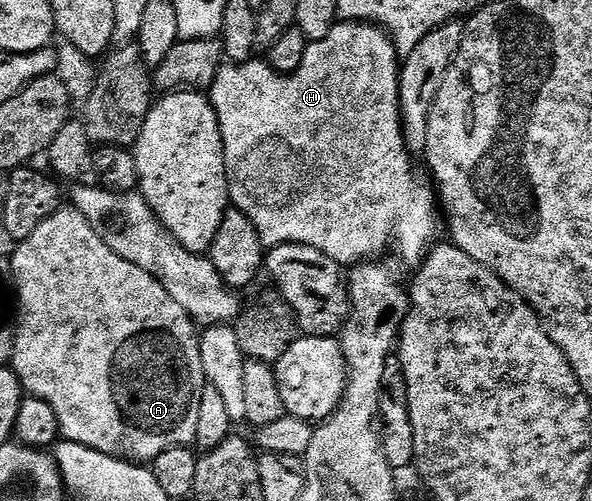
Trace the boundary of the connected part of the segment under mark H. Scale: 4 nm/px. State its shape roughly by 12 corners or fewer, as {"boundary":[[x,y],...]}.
{"boundary":[[340,20],[293,74],[210,88],[265,247],[419,267],[389,31]]}

